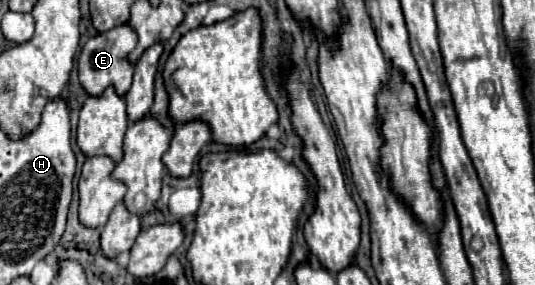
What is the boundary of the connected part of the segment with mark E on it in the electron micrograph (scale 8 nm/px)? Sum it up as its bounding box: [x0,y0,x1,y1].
[77,25,137,97]

